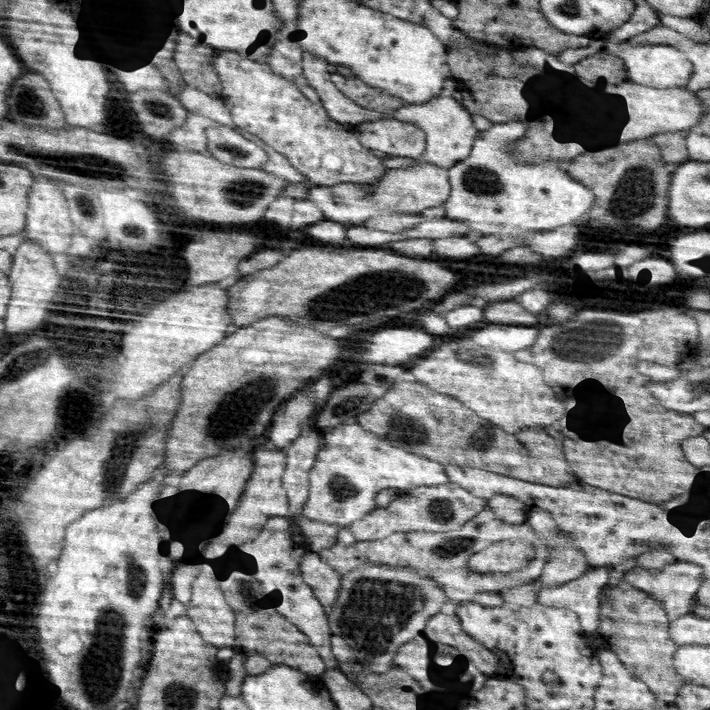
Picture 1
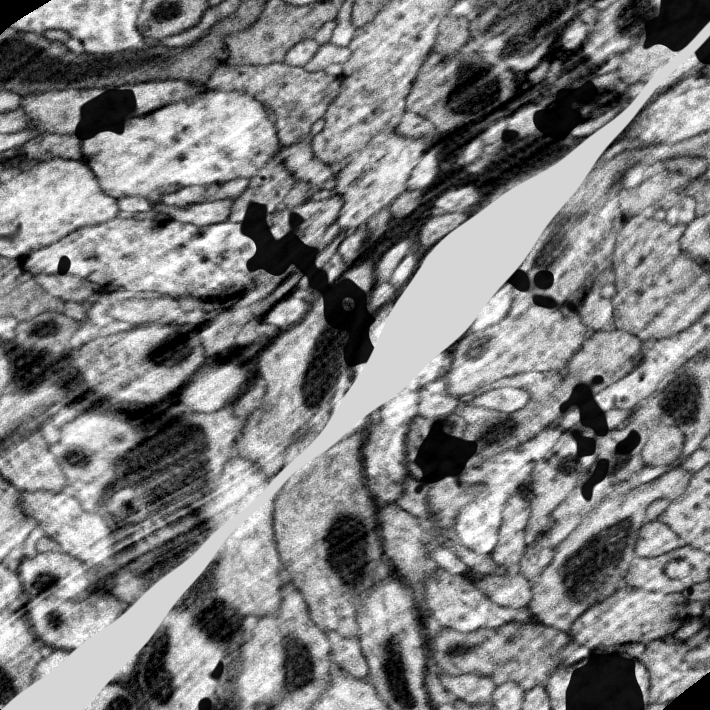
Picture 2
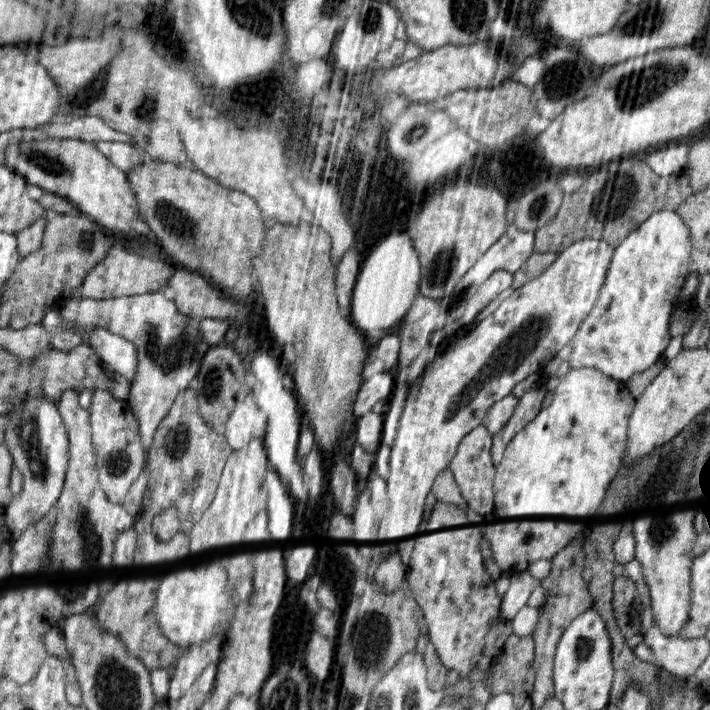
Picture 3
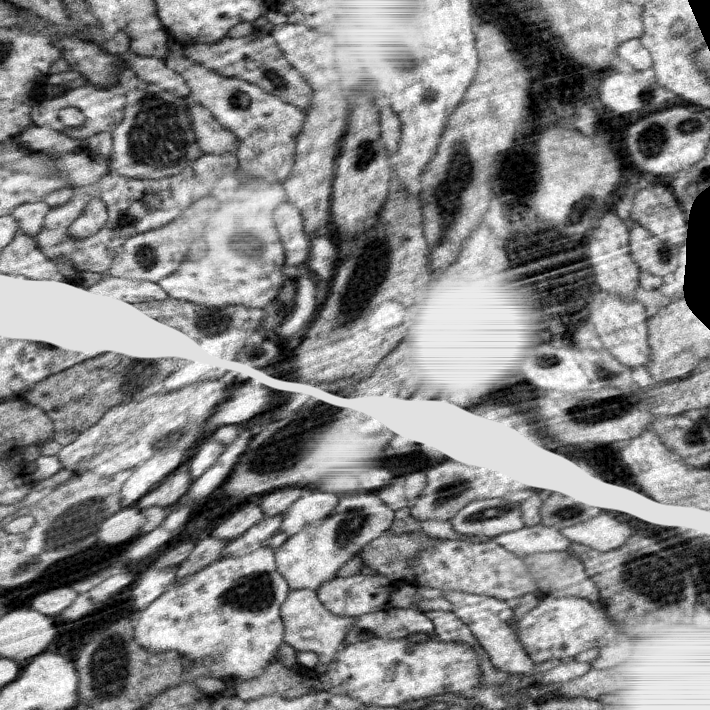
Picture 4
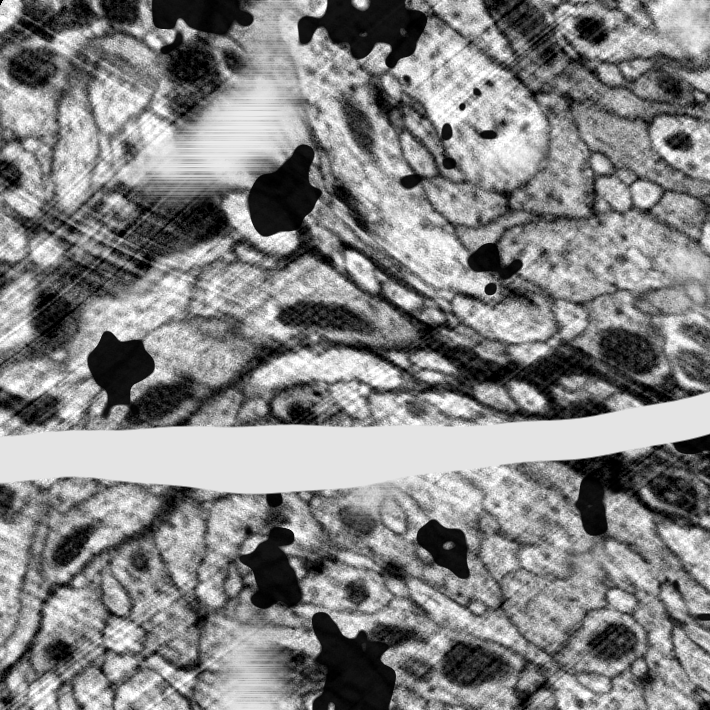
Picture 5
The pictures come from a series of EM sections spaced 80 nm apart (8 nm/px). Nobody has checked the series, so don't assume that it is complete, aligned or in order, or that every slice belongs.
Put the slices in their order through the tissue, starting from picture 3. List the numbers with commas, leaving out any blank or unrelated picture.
3, 5, 2, 1, 4

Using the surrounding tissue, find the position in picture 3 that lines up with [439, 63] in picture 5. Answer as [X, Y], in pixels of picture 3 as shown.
[593, 414]

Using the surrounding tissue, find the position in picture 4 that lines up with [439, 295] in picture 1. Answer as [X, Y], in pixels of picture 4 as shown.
[241, 461]

